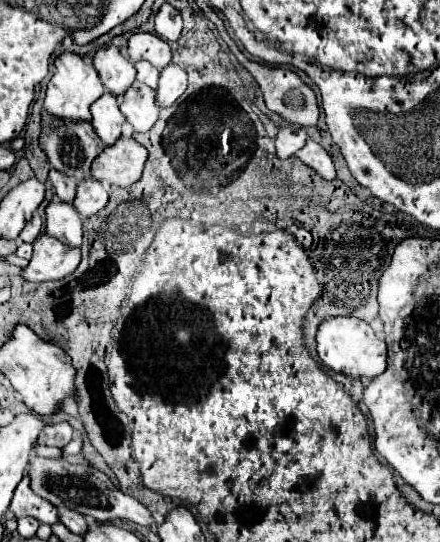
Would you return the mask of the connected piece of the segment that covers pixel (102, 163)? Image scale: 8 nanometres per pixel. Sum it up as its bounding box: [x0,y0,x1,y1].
[92,137,148,187]

